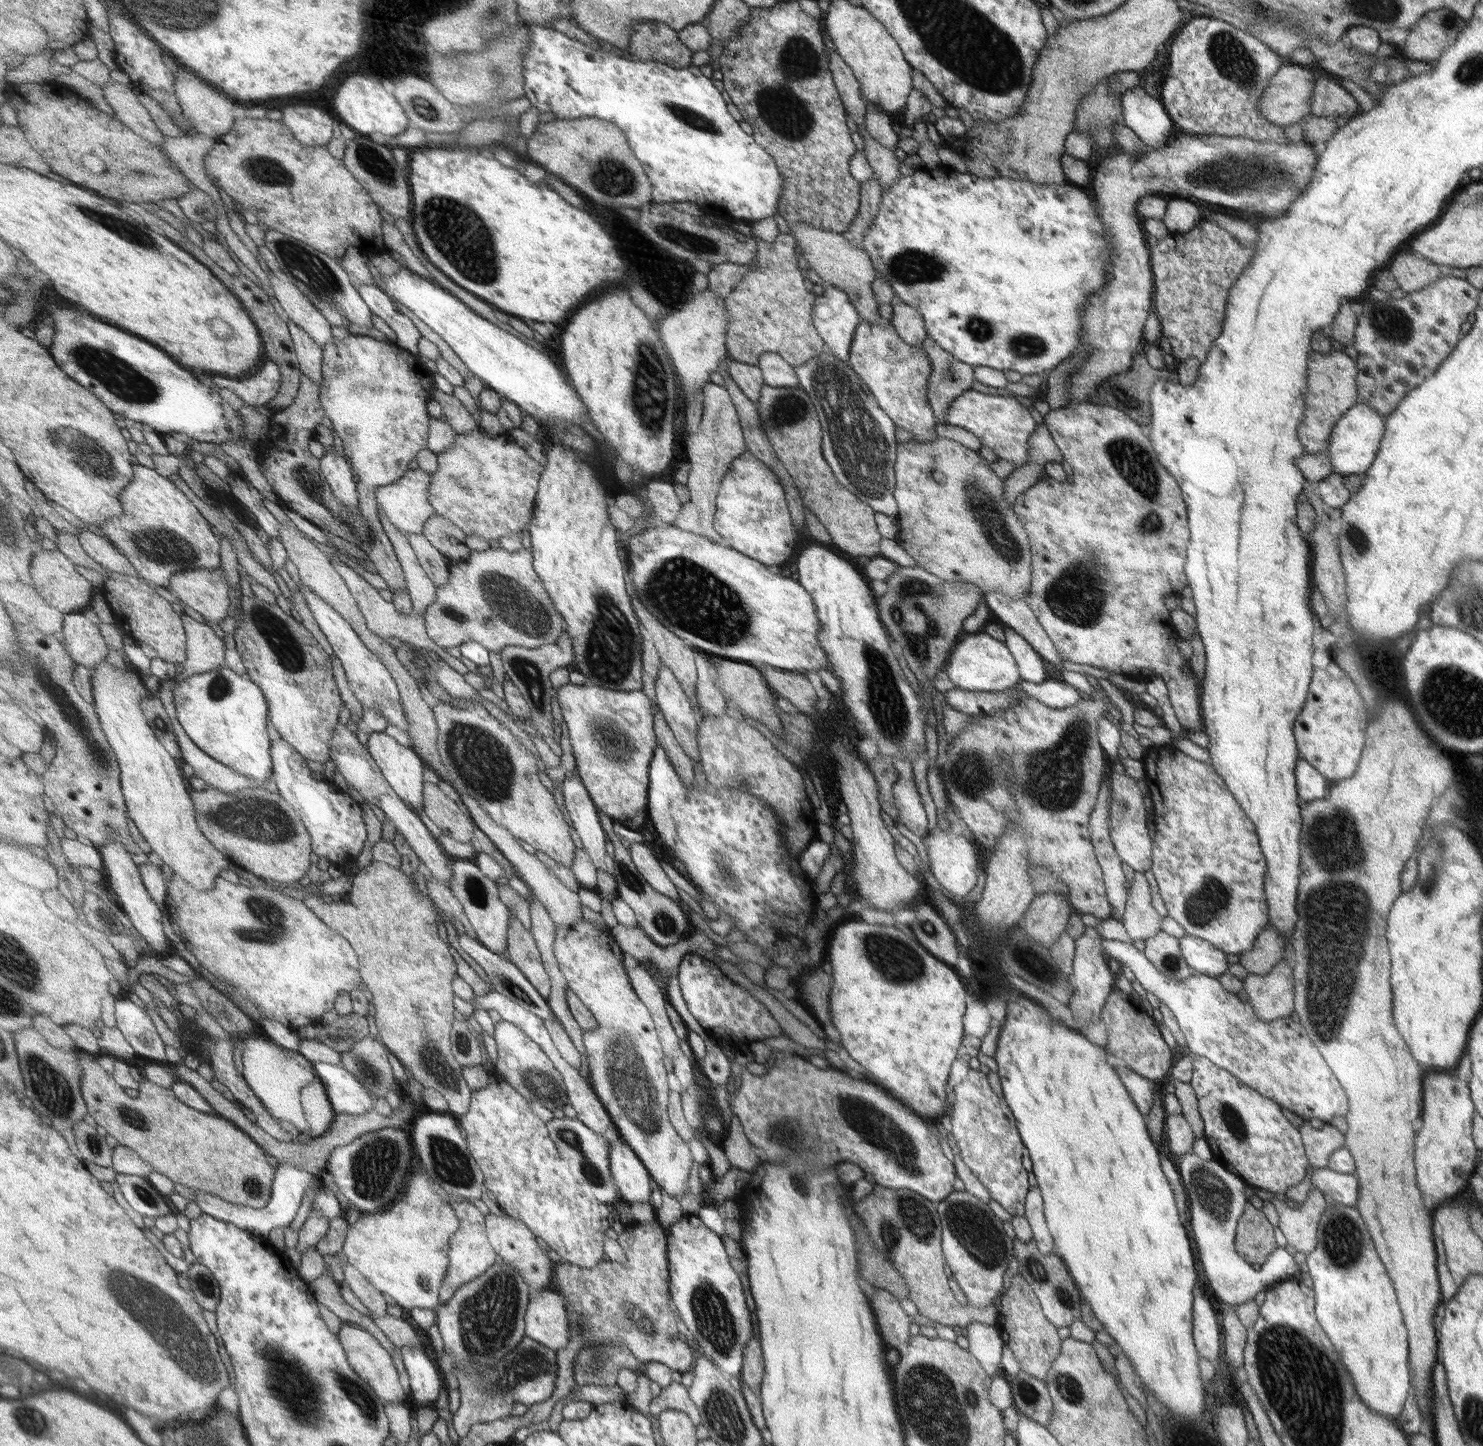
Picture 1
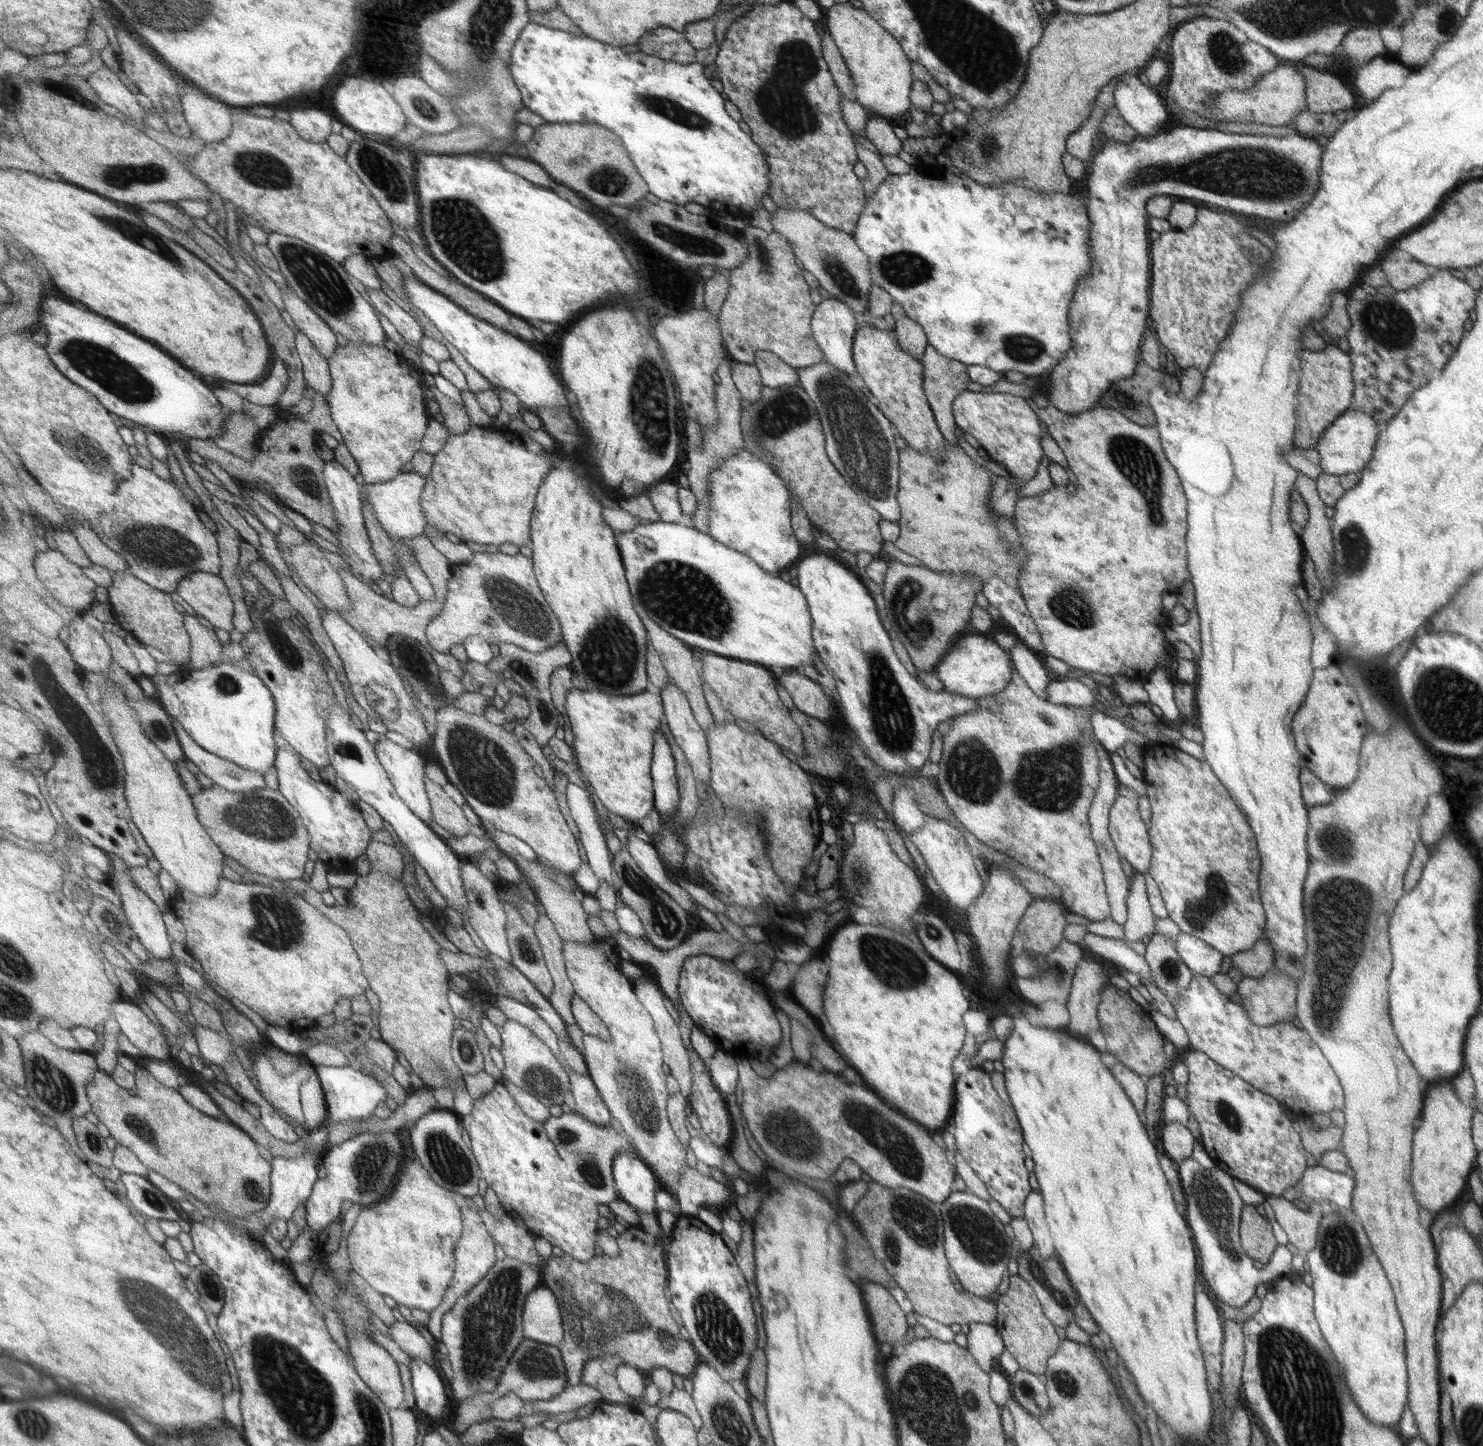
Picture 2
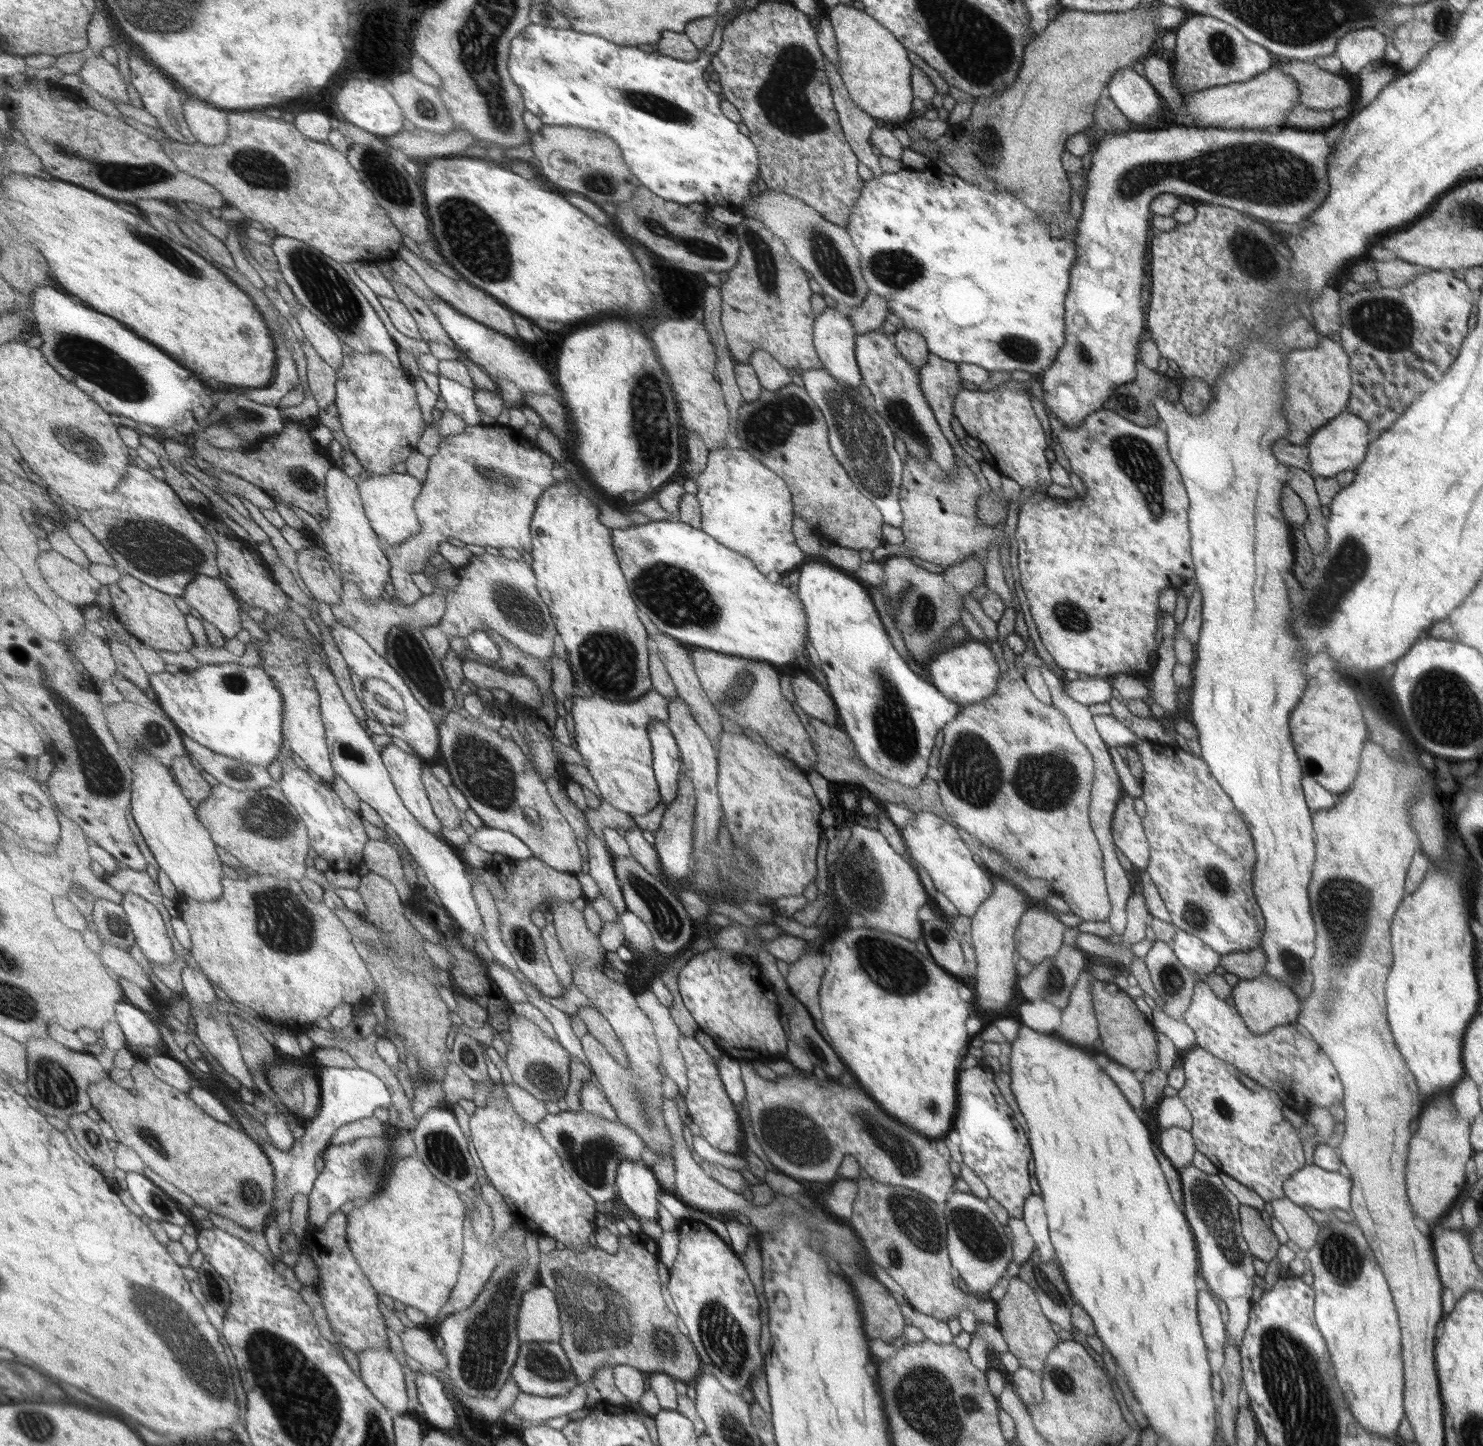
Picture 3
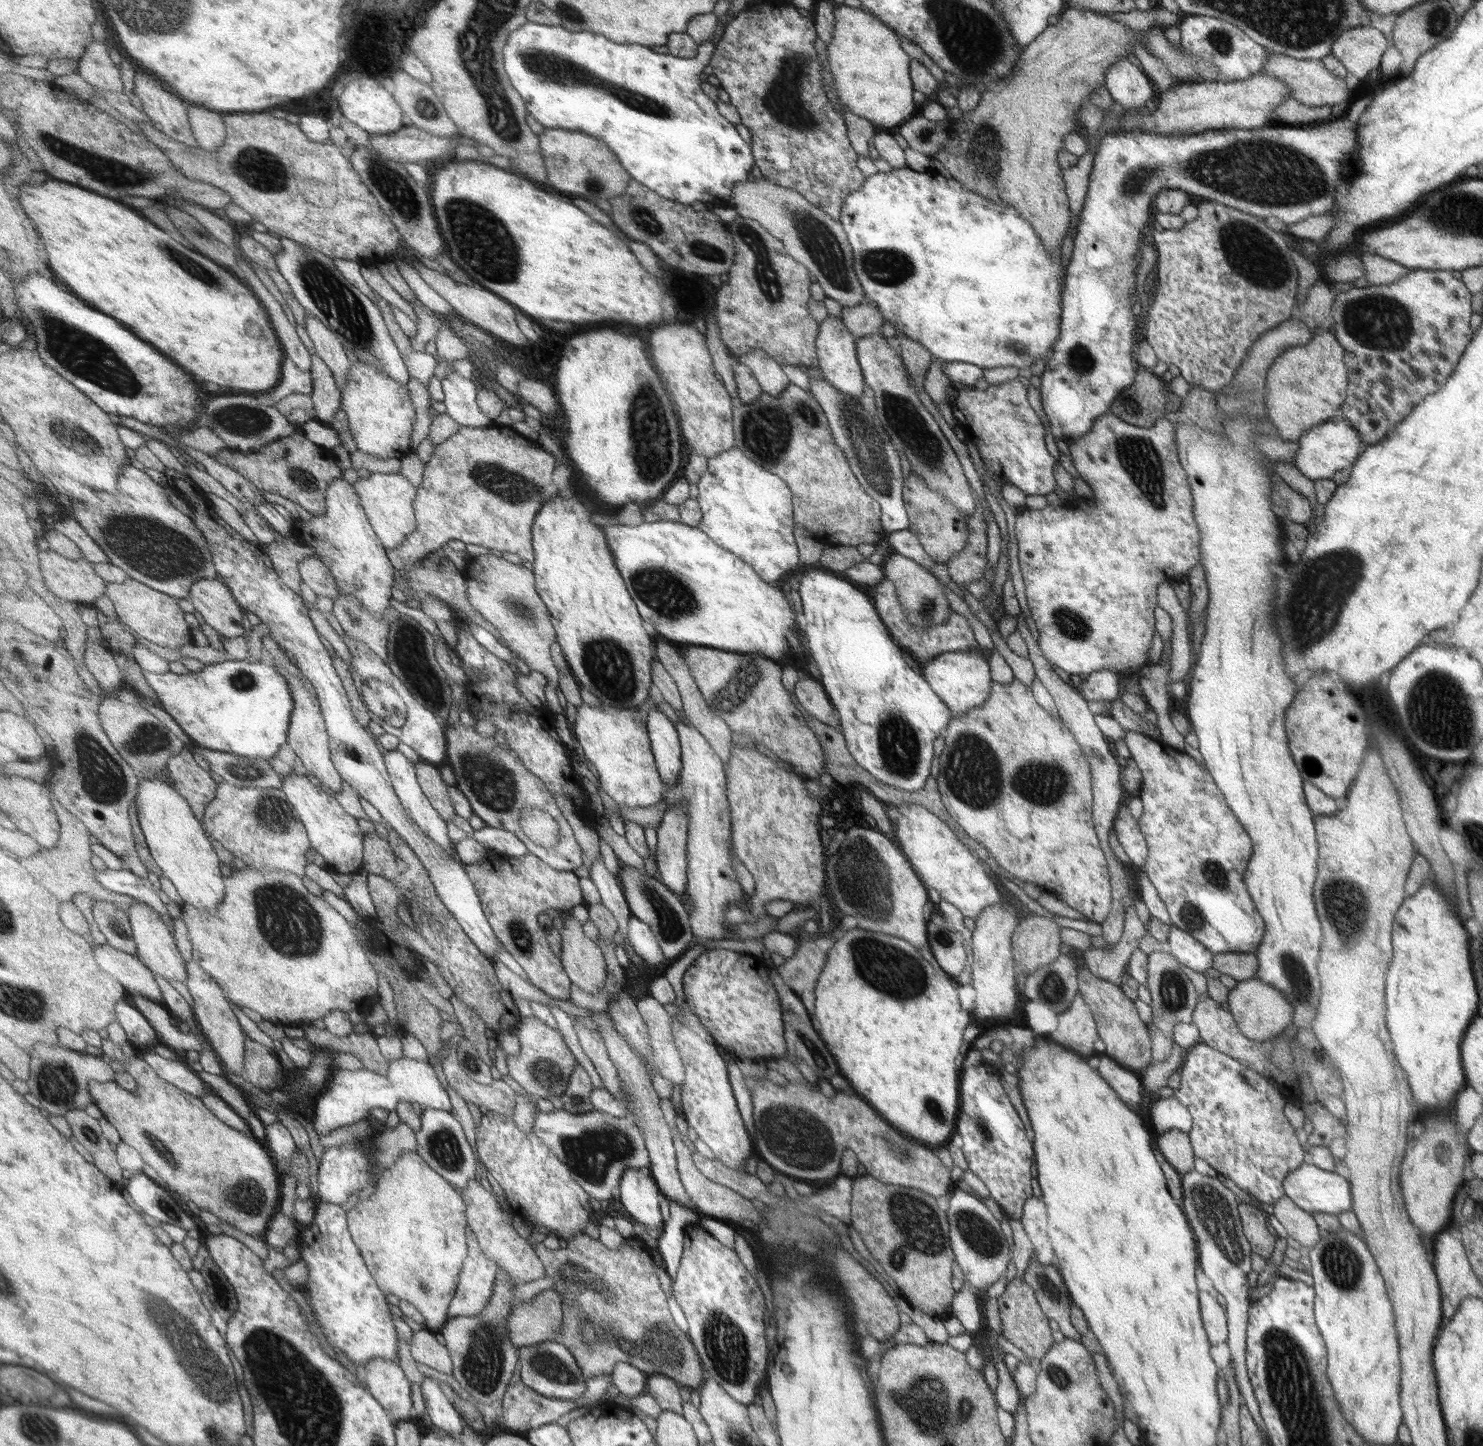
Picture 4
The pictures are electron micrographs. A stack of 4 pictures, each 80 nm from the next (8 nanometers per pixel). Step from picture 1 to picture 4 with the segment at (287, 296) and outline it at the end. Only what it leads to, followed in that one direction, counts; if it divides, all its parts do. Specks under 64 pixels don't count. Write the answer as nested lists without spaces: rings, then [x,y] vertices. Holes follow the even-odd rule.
[[[307,314],[305,318],[305,329],[316,347],[316,353],[334,372],[337,384],[342,390],[342,386],[347,382],[352,362],[347,358],[347,350],[337,333],[311,314]]]

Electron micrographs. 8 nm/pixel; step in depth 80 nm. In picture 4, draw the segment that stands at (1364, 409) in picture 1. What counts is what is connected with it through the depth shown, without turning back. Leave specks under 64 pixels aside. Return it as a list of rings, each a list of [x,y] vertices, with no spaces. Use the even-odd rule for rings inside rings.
[[[1337,414],[1324,423],[1315,425],[1300,435],[1298,449],[1291,464],[1309,480],[1330,479],[1334,472],[1342,468],[1351,468],[1360,455],[1360,436],[1353,425],[1343,416]]]

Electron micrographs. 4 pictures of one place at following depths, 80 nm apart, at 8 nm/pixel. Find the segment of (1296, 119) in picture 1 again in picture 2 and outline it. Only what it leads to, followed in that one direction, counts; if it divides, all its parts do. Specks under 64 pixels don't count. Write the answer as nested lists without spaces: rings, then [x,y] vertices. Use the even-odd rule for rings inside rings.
[[[1289,66],[1276,67],[1267,72],[1252,88],[1228,91],[1210,100],[1208,108],[1221,122],[1255,123],[1267,126],[1286,126],[1308,108],[1305,79]]]

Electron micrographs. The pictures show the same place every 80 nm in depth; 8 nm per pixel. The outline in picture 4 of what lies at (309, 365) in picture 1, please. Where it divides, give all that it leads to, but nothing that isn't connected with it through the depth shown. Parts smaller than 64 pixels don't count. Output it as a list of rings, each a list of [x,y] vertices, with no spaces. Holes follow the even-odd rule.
[[[312,354],[313,392],[312,399],[316,411],[316,419],[329,424],[335,418],[335,411],[342,408],[342,394],[334,372],[327,366],[327,363],[318,356]]]

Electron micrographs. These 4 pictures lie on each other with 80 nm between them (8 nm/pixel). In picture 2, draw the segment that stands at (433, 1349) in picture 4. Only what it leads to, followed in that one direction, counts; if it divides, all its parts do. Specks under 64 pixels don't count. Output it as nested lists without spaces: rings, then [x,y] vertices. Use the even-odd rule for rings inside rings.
[[[397,1321],[394,1325],[388,1326],[390,1336],[399,1346],[410,1354],[411,1358],[417,1357],[435,1366],[435,1350],[433,1346],[421,1336],[419,1330],[405,1321]]]

